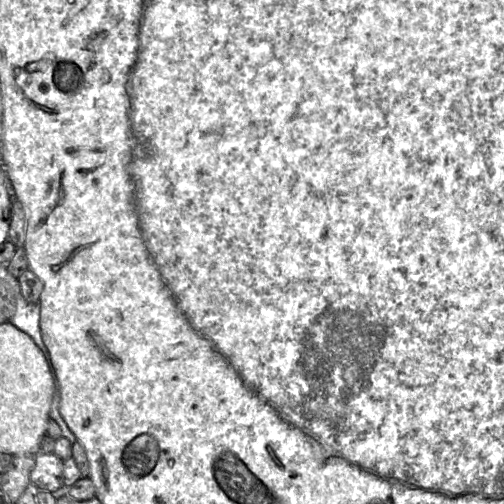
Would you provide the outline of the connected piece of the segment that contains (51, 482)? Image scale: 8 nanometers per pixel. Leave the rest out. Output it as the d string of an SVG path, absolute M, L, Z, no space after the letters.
M38 453L35 456L35 464L30 472L30 487L34 490L35 495L38 491L47 491L55 493L63 487L62 480L63 461L54 454Z

